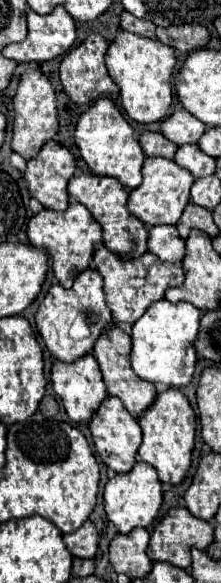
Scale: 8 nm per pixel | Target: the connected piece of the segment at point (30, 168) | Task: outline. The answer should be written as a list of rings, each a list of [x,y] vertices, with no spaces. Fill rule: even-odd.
[[[55,140],[45,142],[39,154],[27,162],[23,178],[31,198],[39,200],[45,208],[65,210],[69,204],[67,180],[75,172],[73,154]]]

